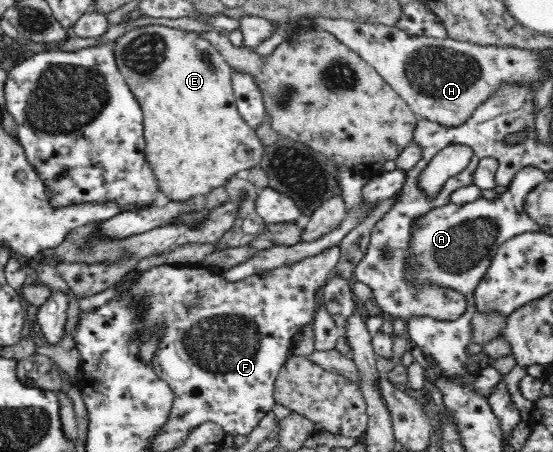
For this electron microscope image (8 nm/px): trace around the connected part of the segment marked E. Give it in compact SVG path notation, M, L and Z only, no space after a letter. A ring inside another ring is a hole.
M148 25L133 28L119 36L113 46L114 58L116 64L124 75L125 81L141 106L143 112L143 135L145 138L145 157L149 167L156 177L159 191L174 202L186 202L190 198L205 198L206 195L218 186L224 186L232 176L235 176L240 170L250 170L254 166L259 166L263 159L265 146L260 142L259 135L256 131L244 121L238 107L235 103L235 95L232 88L231 76L233 70L225 61L225 58L203 38L202 34L196 32L186 32L181 29L173 29L164 25Z

